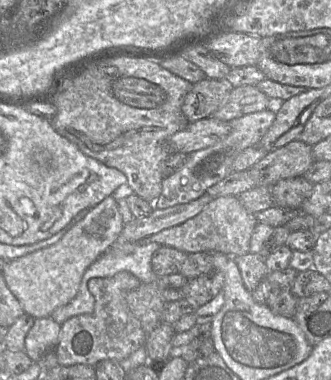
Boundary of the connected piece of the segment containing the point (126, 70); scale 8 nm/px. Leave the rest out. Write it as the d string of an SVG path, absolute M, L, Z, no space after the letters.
M108 59L59 81L50 102L57 108L51 124L85 155L122 172L133 194L154 204L162 191L162 167L170 156L166 142L189 125L182 105L192 87L156 61Z

